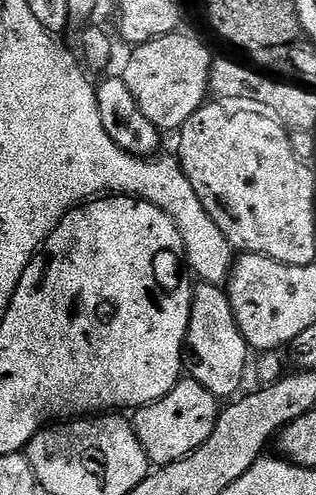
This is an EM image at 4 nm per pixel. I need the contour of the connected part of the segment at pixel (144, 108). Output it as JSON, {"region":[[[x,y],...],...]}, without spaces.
{"region":[[[179,30],[171,36],[137,45],[126,60],[126,69],[120,72],[144,118],[159,130],[181,129],[182,124],[188,122],[188,118],[192,118],[192,114],[196,114],[196,110],[208,100],[212,55],[196,37],[184,33]]]}

